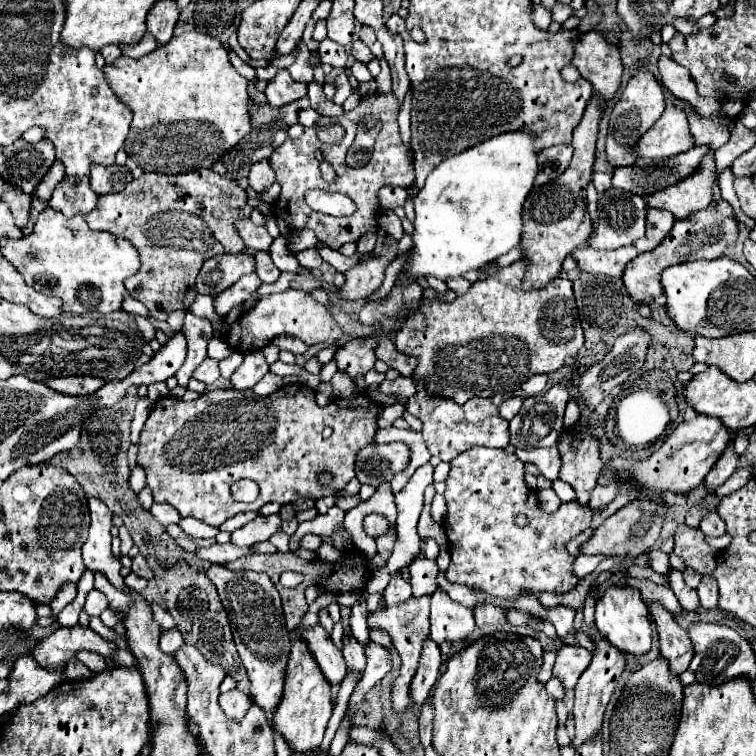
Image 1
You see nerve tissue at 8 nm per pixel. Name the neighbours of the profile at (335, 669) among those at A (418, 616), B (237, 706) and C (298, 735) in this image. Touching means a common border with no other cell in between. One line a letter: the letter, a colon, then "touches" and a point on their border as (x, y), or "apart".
A: apart
B: apart
C: touches (316, 661)

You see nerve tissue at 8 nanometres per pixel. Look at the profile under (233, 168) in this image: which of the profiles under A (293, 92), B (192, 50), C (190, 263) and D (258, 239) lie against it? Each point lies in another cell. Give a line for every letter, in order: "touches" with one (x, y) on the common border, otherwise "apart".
A: touches (287, 103)
B: touches (242, 138)
C: touches (222, 175)
D: apart

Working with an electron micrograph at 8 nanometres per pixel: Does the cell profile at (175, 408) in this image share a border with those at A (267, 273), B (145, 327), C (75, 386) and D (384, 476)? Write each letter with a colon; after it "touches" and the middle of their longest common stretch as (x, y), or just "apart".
A: apart
B: apart
C: apart
D: touches (355, 459)

